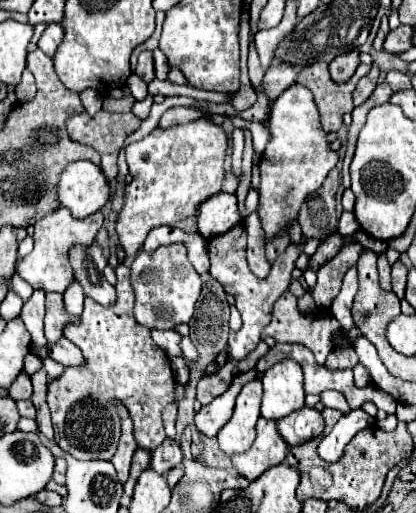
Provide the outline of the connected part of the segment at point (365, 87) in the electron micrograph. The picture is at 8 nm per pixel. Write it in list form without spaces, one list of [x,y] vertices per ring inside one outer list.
[[[372,64],[370,74],[364,76],[364,78],[358,82],[356,90],[354,90],[354,106],[360,106],[362,102],[366,102],[366,100],[370,98],[370,94],[372,94],[374,88],[376,88],[376,80],[378,80],[378,66]]]

